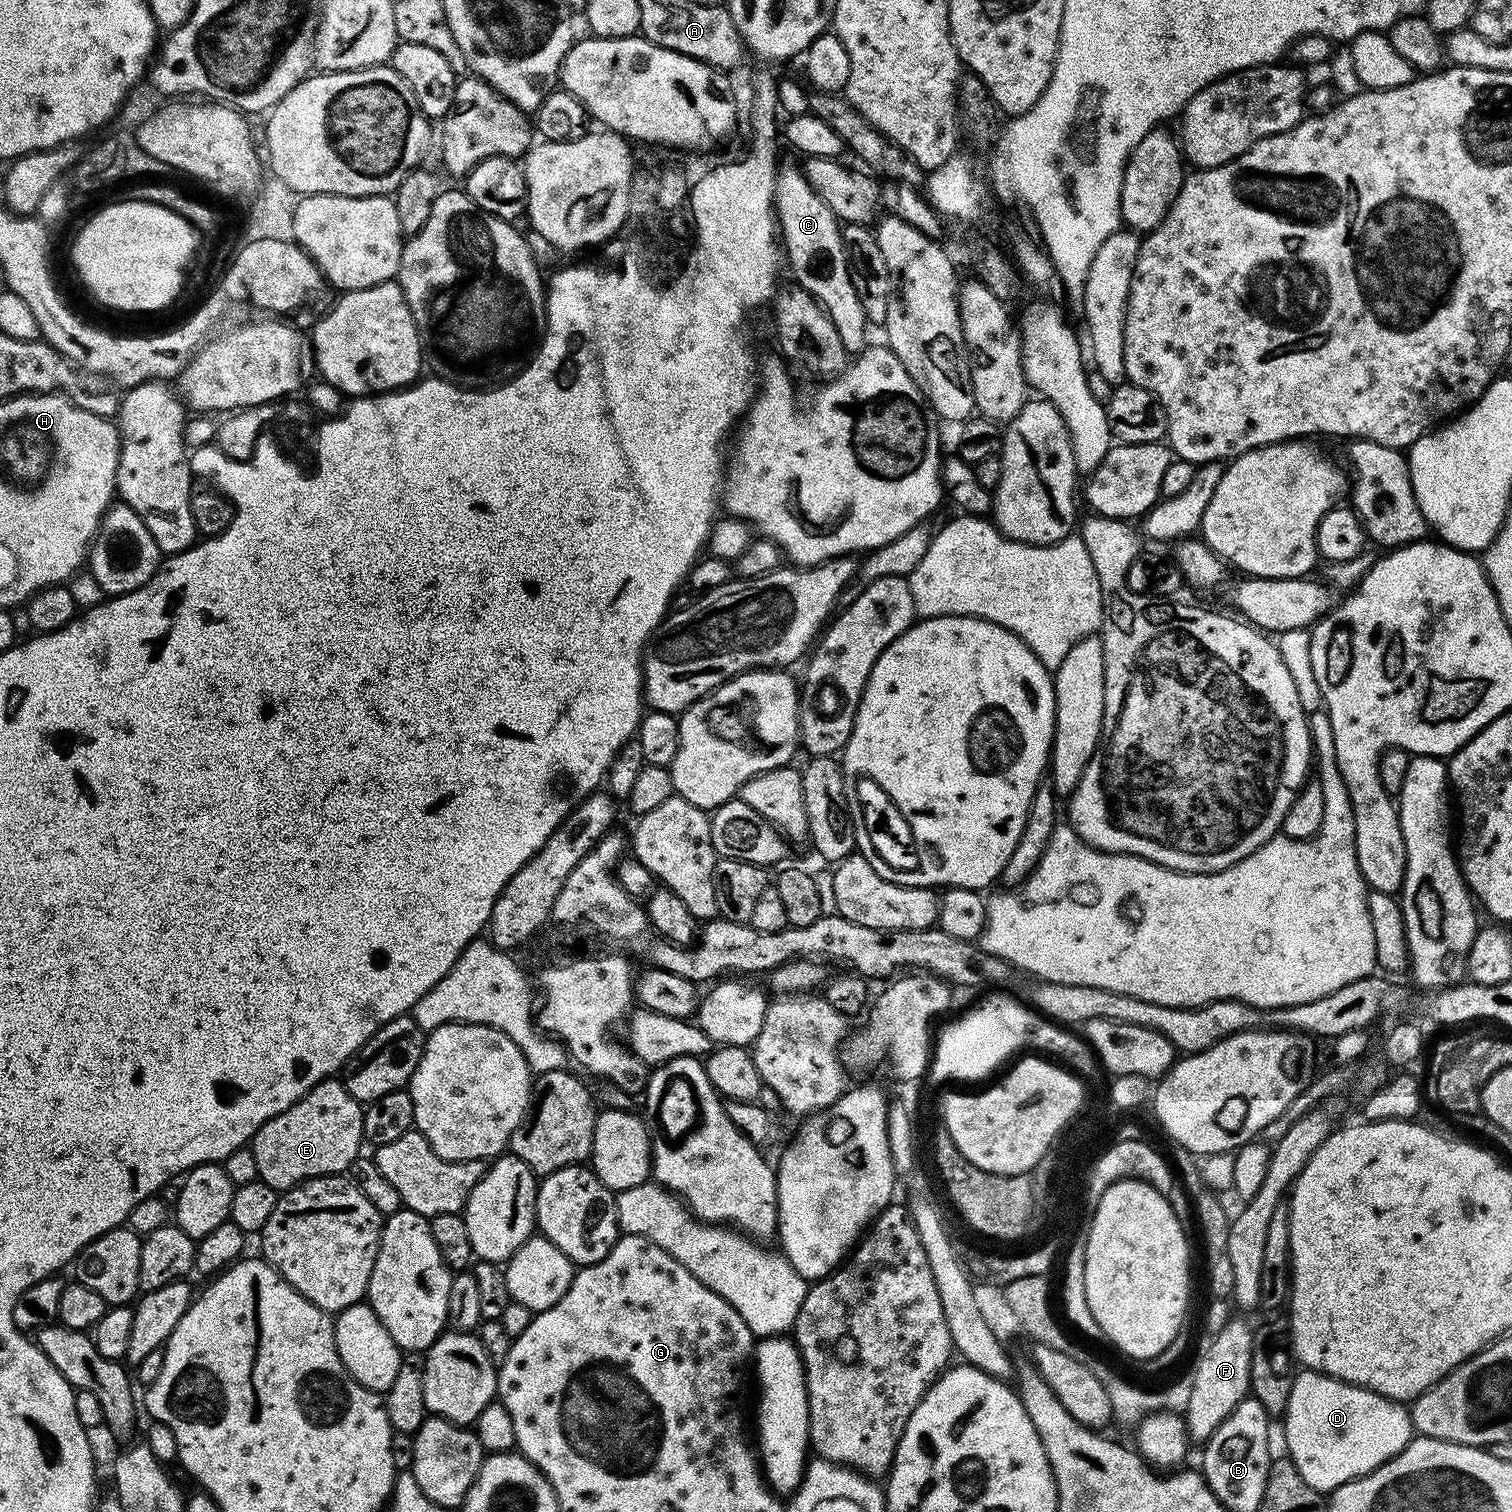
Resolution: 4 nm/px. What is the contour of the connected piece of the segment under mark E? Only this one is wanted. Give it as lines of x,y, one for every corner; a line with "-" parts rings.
329,1078
318,1082
305,1094
290,1110
270,1118
252,1135
250,1147
254,1154
254,1162
258,1162
258,1177
265,1180
271,1188
287,1190
304,1183
305,1180
314,1180
318,1176
335,1176
344,1174
351,1169
356,1157
361,1155
360,1144
365,1143
362,1122
364,1108
346,1090
343,1079

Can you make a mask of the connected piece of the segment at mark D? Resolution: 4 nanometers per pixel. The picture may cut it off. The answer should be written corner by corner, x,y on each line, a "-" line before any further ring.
1311,1370
1297,1375
1290,1390
1288,1408
1284,1411
1282,1423
1284,1423
1284,1440
1288,1443
1287,1455
1291,1457
1302,1478
1314,1490
1323,1494
1331,1494
1338,1486
1357,1480
1359,1476
1365,1476
1382,1467
1386,1461
1395,1458
1414,1438
1409,1409
1403,1403
1387,1400
1377,1392
1371,1392
1369,1388
1345,1384
1334,1376
1326,1376
1323,1372

